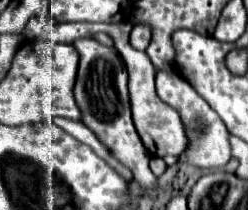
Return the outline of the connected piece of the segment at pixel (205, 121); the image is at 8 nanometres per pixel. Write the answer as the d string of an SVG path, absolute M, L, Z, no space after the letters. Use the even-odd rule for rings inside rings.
M159 72L157 74L157 94L159 98L175 108L187 128L189 134L189 146L187 152L191 156L191 164L199 168L221 168L229 162L231 158L231 148L229 148L229 132L225 124L219 120L217 112L211 110L211 106L197 94L197 90L187 84L183 78L179 78L175 72Z

